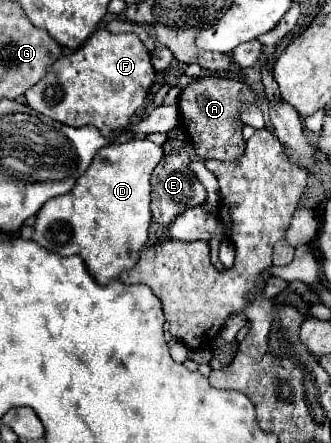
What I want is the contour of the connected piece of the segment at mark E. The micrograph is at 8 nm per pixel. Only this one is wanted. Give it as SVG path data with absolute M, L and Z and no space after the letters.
M171 149L165 153L165 157L159 161L159 165L153 171L151 177L151 217L155 223L169 227L173 223L173 217L179 217L185 209L197 207L207 199L207 191L203 183L197 179L197 175L191 171L191 157L183 149Z

